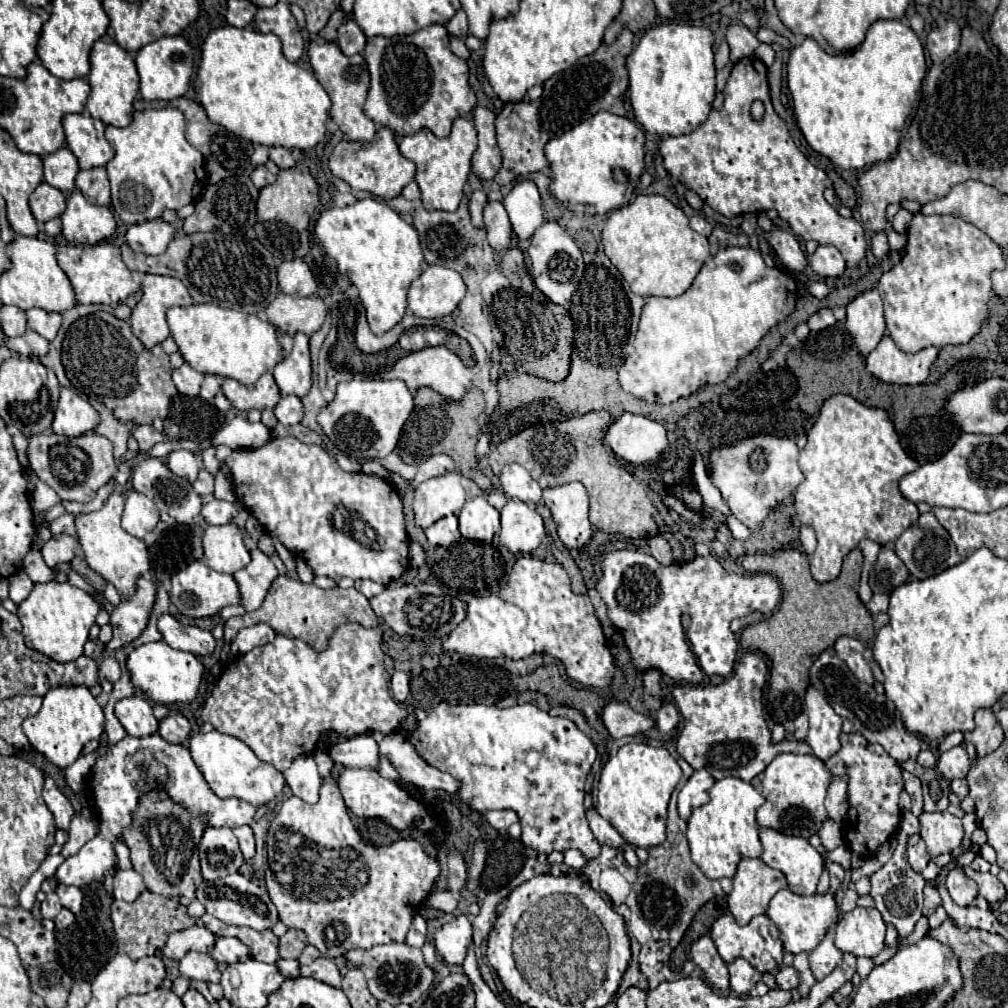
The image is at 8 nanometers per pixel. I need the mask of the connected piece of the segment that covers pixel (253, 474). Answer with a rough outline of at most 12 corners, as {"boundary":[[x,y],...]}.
{"boundary":[[275,437],[225,463],[315,575],[409,565],[393,485]]}

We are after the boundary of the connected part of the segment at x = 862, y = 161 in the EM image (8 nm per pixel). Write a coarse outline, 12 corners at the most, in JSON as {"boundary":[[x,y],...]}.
{"boundary":[[903,21],[791,49],[807,143],[841,169],[897,153],[925,49]]}

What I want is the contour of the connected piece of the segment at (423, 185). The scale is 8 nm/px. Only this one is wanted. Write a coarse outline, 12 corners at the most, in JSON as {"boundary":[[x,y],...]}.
{"boundary":[[465,117],[443,139],[401,139],[427,211],[459,207],[477,131]]}

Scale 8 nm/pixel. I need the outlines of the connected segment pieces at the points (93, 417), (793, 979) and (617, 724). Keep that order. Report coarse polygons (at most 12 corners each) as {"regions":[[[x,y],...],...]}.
{"regions":[[[63,387],[51,431],[79,437],[99,425],[97,411]],[[783,967],[777,973],[779,989],[795,989],[799,973],[795,967]],[[625,701],[607,703],[601,719],[613,739],[645,733],[653,719]]]}

